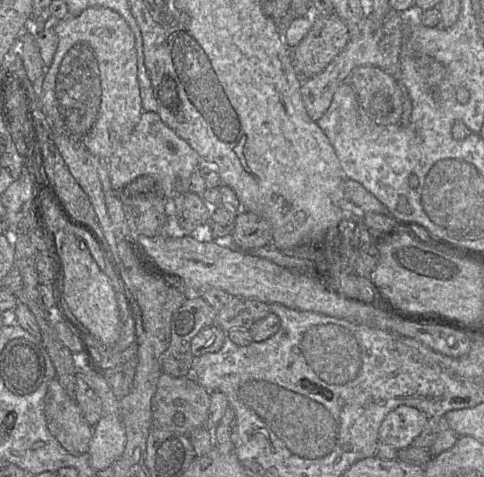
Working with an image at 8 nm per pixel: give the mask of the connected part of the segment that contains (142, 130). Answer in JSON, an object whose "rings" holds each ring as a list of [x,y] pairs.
{"rings":[[[143,111],[129,139],[107,160],[107,166],[112,187],[121,201],[125,188],[131,186],[135,177],[141,182],[158,181],[157,196],[166,201],[189,192],[190,177],[202,162],[198,153],[165,125],[157,112]]]}

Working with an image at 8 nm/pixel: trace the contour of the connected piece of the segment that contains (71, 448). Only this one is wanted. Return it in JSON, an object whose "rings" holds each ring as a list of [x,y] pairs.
{"rings":[[[55,376],[49,378],[46,384],[44,412],[49,431],[71,455],[88,452],[93,427],[87,423],[75,399],[66,393]]]}

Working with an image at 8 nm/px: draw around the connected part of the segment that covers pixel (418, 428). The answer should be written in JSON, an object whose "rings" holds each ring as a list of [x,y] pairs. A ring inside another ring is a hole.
{"rings":[[[401,405],[391,411],[379,428],[379,441],[397,450],[412,446],[423,431],[428,417],[415,407]]]}

